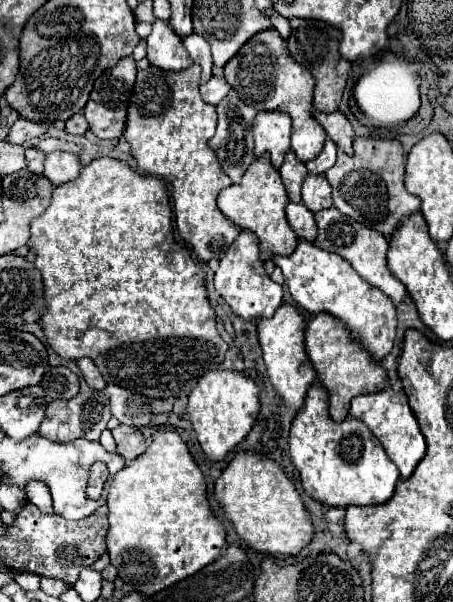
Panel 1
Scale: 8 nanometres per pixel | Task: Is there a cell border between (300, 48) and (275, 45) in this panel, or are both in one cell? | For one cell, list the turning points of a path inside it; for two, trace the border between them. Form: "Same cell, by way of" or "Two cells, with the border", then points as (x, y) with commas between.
Two cells, with the border (287, 40), (290, 55), (306, 69), (309, 69), (315, 77), (316, 84), (313, 92), (314, 110)

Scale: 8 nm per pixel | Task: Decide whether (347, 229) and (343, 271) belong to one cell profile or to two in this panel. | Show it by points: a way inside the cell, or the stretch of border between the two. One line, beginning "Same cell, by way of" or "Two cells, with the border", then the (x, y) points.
Two cells, with the border (318, 246), (320, 249), (336, 253), (336, 255), (347, 259), (348, 263), (358, 272), (358, 275), (369, 283)

